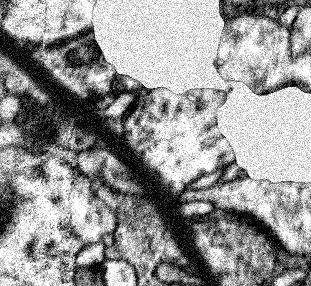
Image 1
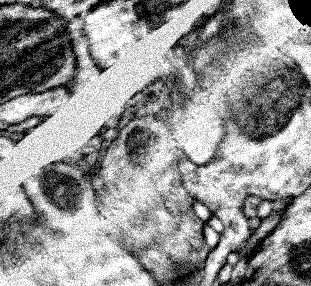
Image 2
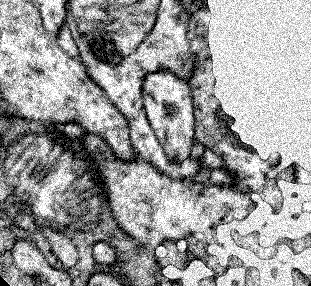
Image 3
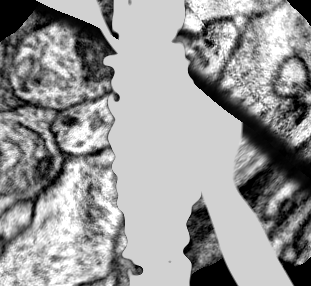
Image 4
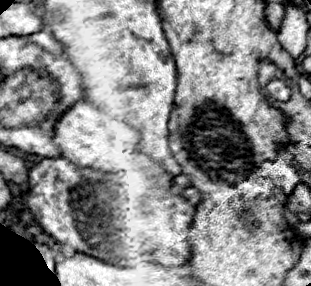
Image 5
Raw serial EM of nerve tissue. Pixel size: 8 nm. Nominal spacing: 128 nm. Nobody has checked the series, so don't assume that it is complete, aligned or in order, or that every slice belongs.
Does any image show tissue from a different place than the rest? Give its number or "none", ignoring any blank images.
2

